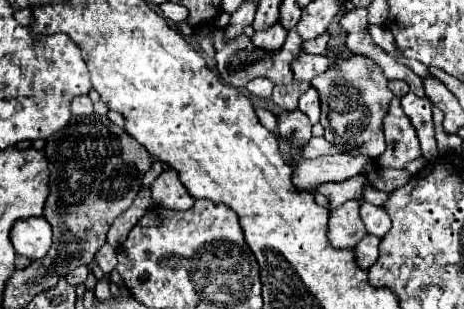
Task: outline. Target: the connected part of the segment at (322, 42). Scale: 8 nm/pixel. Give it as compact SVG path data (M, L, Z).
M324 33L324 35L320 35L320 37L312 39L312 41L302 41L300 51L302 51L302 53L318 53L318 55L320 55L320 53L326 51L328 39L330 39L330 33Z

